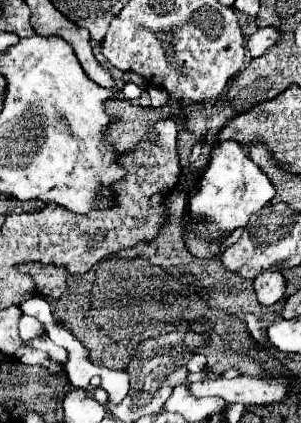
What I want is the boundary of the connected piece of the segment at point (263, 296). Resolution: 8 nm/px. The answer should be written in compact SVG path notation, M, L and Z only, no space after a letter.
M262 272L254 280L254 292L258 296L258 302L264 306L272 306L278 300L284 300L284 276L280 272Z

